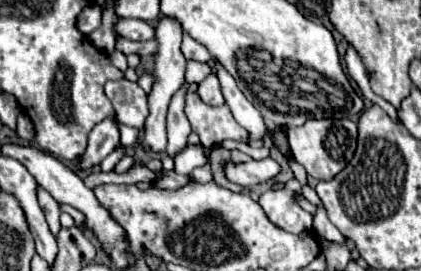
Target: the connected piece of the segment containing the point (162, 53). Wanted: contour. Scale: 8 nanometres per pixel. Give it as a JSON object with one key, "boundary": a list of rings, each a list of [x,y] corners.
{"boundary":[[[161,17],[159,25],[157,25],[157,43],[159,43],[159,53],[155,55],[155,65],[153,65],[153,79],[155,85],[151,89],[151,95],[147,97],[149,101],[149,117],[147,117],[147,147],[153,153],[161,153],[167,147],[167,131],[165,131],[165,115],[167,115],[167,105],[171,101],[171,97],[175,95],[175,91],[179,91],[179,87],[183,87],[185,83],[185,57],[179,51],[181,47],[181,37],[183,37],[183,29],[175,19],[169,17]]]}

